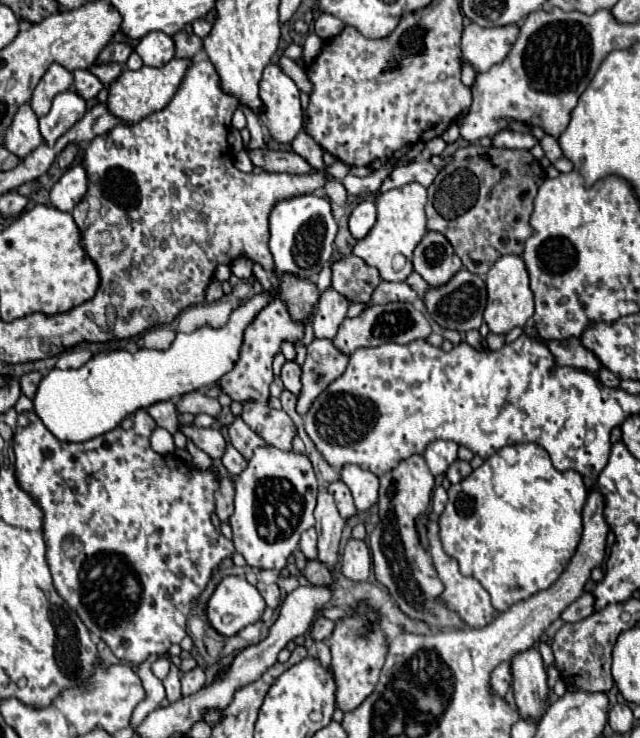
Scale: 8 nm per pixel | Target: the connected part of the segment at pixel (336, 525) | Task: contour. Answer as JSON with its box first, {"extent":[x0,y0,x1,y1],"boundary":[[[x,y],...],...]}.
{"extent":[315,487,345,573],"boundary":[[[319,487],[319,497],[317,497],[317,507],[315,507],[315,529],[319,533],[319,561],[335,573],[337,557],[339,557],[339,543],[341,543],[341,533],[345,527],[345,521],[341,519],[333,497]]]}

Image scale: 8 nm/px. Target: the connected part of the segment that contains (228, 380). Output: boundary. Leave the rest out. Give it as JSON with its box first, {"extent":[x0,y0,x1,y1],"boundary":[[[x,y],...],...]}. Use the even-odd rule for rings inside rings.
{"extent":[217,297,305,451],"boundary":[[[279,297],[273,299],[267,307],[263,307],[259,311],[255,321],[245,329],[245,341],[243,341],[241,355],[239,355],[239,361],[235,363],[233,371],[229,371],[225,377],[221,377],[217,381],[217,387],[221,387],[221,391],[225,395],[229,395],[233,401],[243,403],[241,419],[259,437],[263,437],[269,445],[273,445],[281,451],[291,449],[291,439],[293,439],[293,433],[295,433],[295,425],[293,425],[293,421],[287,413],[277,413],[269,407],[269,399],[271,399],[269,387],[273,383],[273,359],[275,359],[275,355],[281,353],[281,343],[283,341],[297,343],[297,341],[303,339],[303,335],[305,335],[305,325],[297,323],[289,315],[287,303]]]}

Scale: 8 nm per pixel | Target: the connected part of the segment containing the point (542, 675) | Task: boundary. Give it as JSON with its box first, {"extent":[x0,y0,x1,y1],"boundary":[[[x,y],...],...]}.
{"extent":[511,649,549,721],"boundary":[[[529,649],[511,659],[513,669],[513,691],[515,703],[521,719],[541,721],[545,711],[549,709],[549,683],[547,669],[539,651]]]}

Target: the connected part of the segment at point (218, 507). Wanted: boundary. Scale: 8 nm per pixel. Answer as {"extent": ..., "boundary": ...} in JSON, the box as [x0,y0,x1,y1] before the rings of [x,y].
{"extent":[215,477,233,521],"boundary":[[[219,477],[219,489],[215,495],[215,513],[221,521],[227,521],[233,513],[233,483],[229,477]]]}

